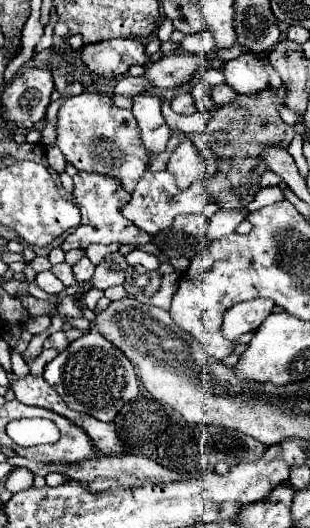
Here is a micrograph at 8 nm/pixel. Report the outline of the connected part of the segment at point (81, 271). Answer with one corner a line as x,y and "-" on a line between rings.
84,255
72,269
74,269
76,281
90,281
92,275
94,275
94,265
90,263
90,259
88,259
86,255

